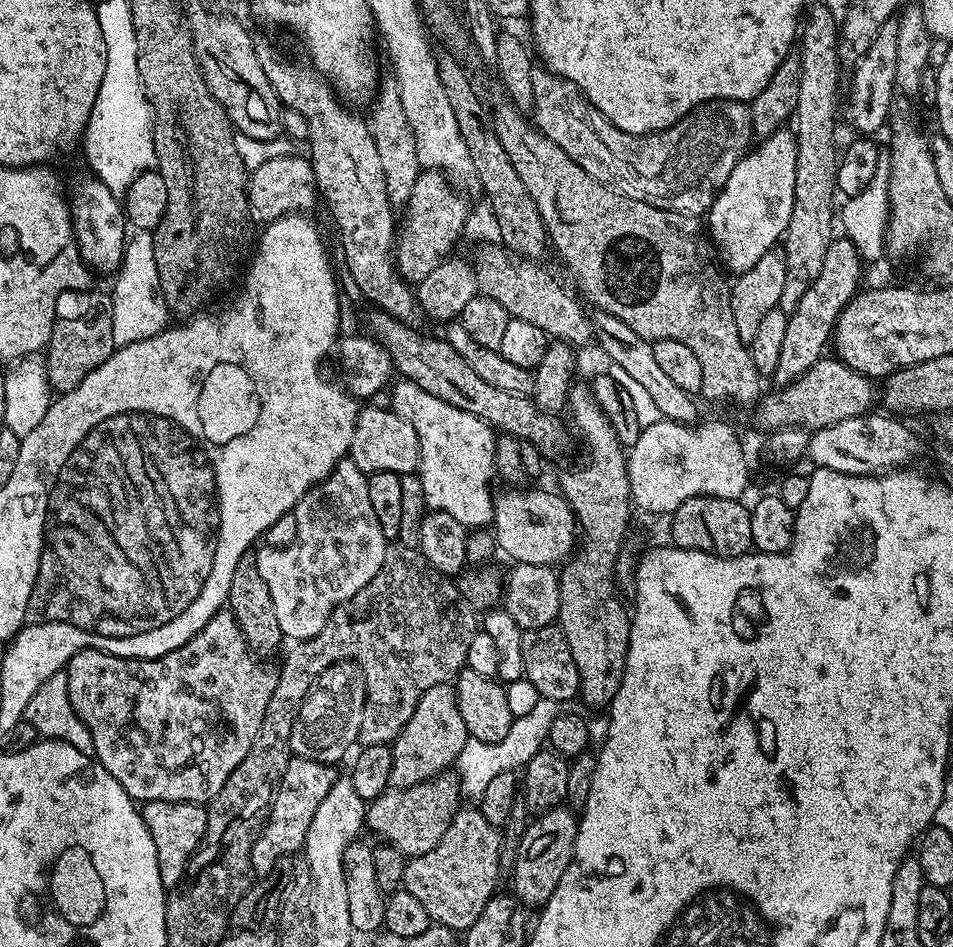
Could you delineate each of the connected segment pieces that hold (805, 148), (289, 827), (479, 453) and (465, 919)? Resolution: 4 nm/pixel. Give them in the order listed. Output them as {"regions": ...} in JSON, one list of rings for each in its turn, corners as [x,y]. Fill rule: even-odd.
{"regions":[[[[819,2],[813,3],[807,9],[802,31],[798,36],[798,55],[802,66],[802,78],[798,78],[798,106],[794,117],[794,135],[796,138],[796,169],[790,177],[794,182],[794,210],[790,210],[790,222],[782,237],[782,247],[786,254],[786,286],[782,286],[782,298],[778,307],[791,313],[802,302],[802,294],[810,290],[814,278],[822,270],[822,261],[826,258],[826,250],[834,239],[834,208],[832,199],[837,199],[836,162],[838,159],[838,144],[836,148],[836,95],[840,92],[840,37],[838,35],[837,17],[826,10]]],[[[293,756],[289,760],[282,778],[276,784],[266,819],[256,836],[254,850],[250,850],[252,871],[257,877],[263,878],[278,866],[278,862],[287,856],[295,857],[306,842],[306,830],[310,830],[310,821],[318,811],[318,806],[326,794],[330,794],[330,786],[338,778],[337,769],[331,764],[314,762],[310,758]]],[[[401,379],[399,383],[396,389],[391,389],[390,407],[414,426],[420,452],[428,452],[428,456],[420,456],[418,469],[427,507],[450,514],[467,528],[491,525],[494,507],[491,484],[496,476],[498,437],[492,425],[458,410],[458,406],[450,406],[450,402],[442,402],[442,398],[434,398],[414,382]]],[[[475,807],[468,808],[465,812],[464,810],[465,808],[456,812],[441,841],[432,850],[407,861],[402,883],[403,891],[414,894],[414,898],[418,898],[422,906],[426,906],[426,914],[430,914],[433,922],[453,930],[467,930],[470,926],[474,926],[474,922],[478,922],[478,914],[486,910],[486,902],[490,902],[490,898],[497,895],[496,883],[502,875],[501,829],[490,826],[490,822],[486,822],[486,818],[482,818],[482,814]]]]}

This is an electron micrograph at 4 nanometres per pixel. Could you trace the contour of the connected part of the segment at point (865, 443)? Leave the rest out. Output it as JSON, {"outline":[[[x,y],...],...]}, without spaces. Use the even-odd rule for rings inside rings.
{"outline":[[[873,410],[858,418],[846,418],[846,422],[834,422],[834,426],[815,429],[808,438],[807,459],[813,460],[816,468],[829,468],[835,472],[855,476],[875,476],[903,469],[905,466],[911,465],[908,463],[919,454],[920,444],[916,441],[915,434],[900,420],[903,419]]]}

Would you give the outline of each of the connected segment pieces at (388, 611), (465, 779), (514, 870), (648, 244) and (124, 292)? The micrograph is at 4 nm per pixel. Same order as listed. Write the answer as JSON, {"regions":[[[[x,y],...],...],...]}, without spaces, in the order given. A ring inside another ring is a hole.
{"regions":[[[[397,542],[389,543],[378,574],[374,574],[374,578],[370,578],[370,582],[366,582],[366,586],[362,586],[362,590],[358,590],[358,594],[354,594],[354,598],[338,605],[330,614],[326,626],[322,626],[322,630],[318,630],[318,634],[314,638],[301,640],[291,645],[292,649],[289,650],[288,657],[284,660],[284,666],[280,666],[278,670],[278,675],[282,677],[282,682],[276,682],[278,694],[273,694],[272,697],[276,699],[278,704],[301,704],[304,697],[308,695],[308,691],[312,689],[313,683],[327,668],[332,668],[343,660],[353,660],[362,670],[364,685],[366,686],[364,726],[360,730],[359,743],[365,748],[375,744],[391,745],[397,734],[406,726],[406,722],[410,722],[410,714],[414,714],[414,706],[418,706],[418,698],[422,698],[422,694],[426,694],[426,690],[430,690],[430,686],[449,683],[461,668],[466,666],[466,653],[470,648],[471,639],[474,638],[474,634],[479,629],[480,622],[475,607],[467,599],[464,597],[460,600],[456,599],[458,591],[460,591],[459,587],[449,577],[443,576],[441,572],[434,570],[434,566],[430,566],[430,562],[426,562],[426,558],[420,553],[419,548],[410,549]]],[[[540,699],[538,706],[534,706],[534,710],[530,710],[530,714],[513,719],[510,734],[506,734],[506,738],[502,738],[502,742],[487,744],[469,739],[468,745],[464,747],[454,765],[462,785],[463,795],[478,798],[482,794],[482,790],[486,790],[487,784],[497,774],[510,772],[528,764],[530,758],[534,758],[534,754],[538,754],[545,747],[550,726],[554,724],[554,718],[559,716],[561,711],[561,701]]],[[[571,807],[551,808],[549,812],[539,813],[520,835],[516,864],[510,869],[513,888],[511,891],[525,909],[543,908],[550,896],[554,894],[562,874],[566,874],[566,866],[572,864],[577,823],[577,813]]],[[[503,95],[500,96],[494,97],[492,104],[490,100],[490,119],[498,134],[498,142],[502,142],[502,150],[506,150],[510,162],[514,162],[514,170],[518,170],[518,178],[522,178],[522,186],[526,186],[526,190],[530,190],[530,198],[534,198],[534,202],[538,206],[538,214],[542,214],[544,219],[544,229],[548,232],[551,247],[554,250],[556,248],[561,258],[568,263],[569,270],[576,275],[577,280],[584,287],[585,294],[597,304],[596,308],[621,319],[627,326],[630,326],[630,329],[634,330],[635,334],[641,335],[646,340],[673,340],[690,346],[690,351],[698,357],[698,362],[702,365],[702,390],[699,395],[703,399],[713,400],[716,404],[724,404],[729,400],[732,404],[755,405],[762,395],[762,387],[760,388],[762,377],[754,366],[754,358],[748,353],[748,345],[742,342],[742,338],[738,338],[738,330],[734,327],[734,310],[730,306],[732,289],[729,281],[727,279],[724,281],[725,273],[718,267],[717,261],[710,251],[710,240],[706,235],[705,225],[697,217],[688,216],[684,212],[666,210],[653,204],[647,204],[644,200],[635,200],[632,196],[617,192],[615,188],[610,188],[601,180],[596,180],[590,174],[586,174],[586,170],[582,170],[582,166],[578,166],[578,162],[574,162],[574,158],[570,158],[570,154],[566,154],[566,150],[562,150],[554,142],[546,139],[539,132],[539,129],[530,123],[529,117],[514,107],[511,100]]],[[[133,231],[124,245],[124,257],[115,273],[116,285],[110,288],[112,298],[112,317],[114,318],[114,342],[117,348],[130,346],[130,342],[142,342],[142,338],[150,338],[163,332],[170,324],[168,303],[162,294],[162,286],[158,282],[158,266],[154,263],[154,242],[152,232]]]]}

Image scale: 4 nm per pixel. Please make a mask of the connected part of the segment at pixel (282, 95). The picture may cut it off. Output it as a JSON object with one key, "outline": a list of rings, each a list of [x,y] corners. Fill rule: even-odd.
{"outline":[[[262,38],[256,40],[256,53],[281,105],[298,110],[298,114],[306,118],[307,143],[312,144],[310,163],[316,175],[316,189],[336,223],[349,278],[379,311],[398,318],[403,324],[415,325],[418,305],[413,289],[402,279],[394,263],[398,220],[392,217],[394,206],[386,194],[386,174],[378,158],[378,146],[371,127],[365,117],[363,120],[352,113],[355,111],[307,59],[291,60],[286,53],[279,52],[270,41]]]}

